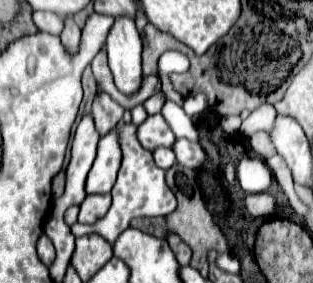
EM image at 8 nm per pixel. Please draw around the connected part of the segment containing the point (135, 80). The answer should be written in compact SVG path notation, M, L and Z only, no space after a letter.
M115 18L115 24L107 36L107 58L119 92L133 96L141 88L141 50L143 42L131 18Z

